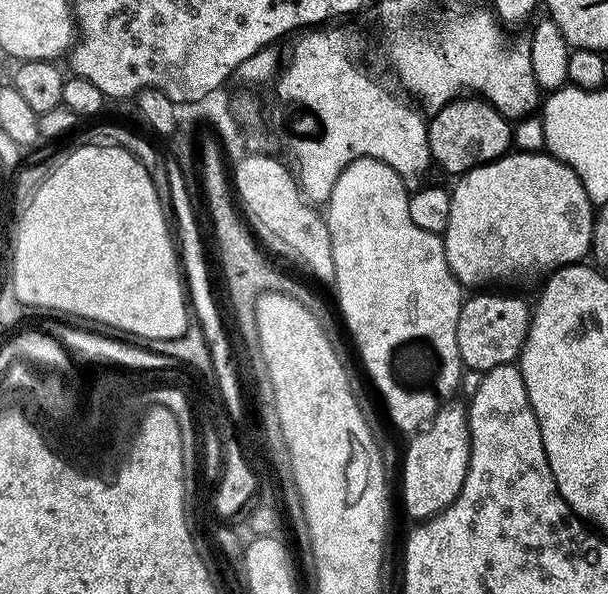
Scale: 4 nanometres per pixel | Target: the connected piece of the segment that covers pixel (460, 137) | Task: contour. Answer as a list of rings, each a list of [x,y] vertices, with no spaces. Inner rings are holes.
[[[461,95],[435,110],[427,118],[428,142],[433,162],[448,173],[463,175],[474,167],[485,165],[503,157],[513,148],[513,122],[504,117],[483,97]]]

